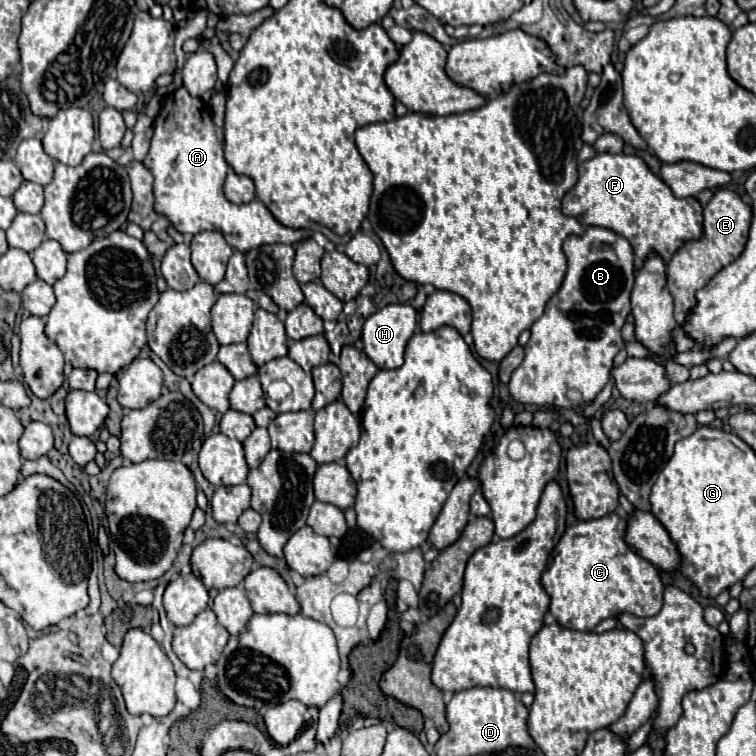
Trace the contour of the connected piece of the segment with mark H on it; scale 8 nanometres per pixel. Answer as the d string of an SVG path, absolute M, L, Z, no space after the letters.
M386 305L384 309L370 315L362 327L362 343L366 355L378 369L396 369L404 363L404 349L416 329L416 309L412 305Z

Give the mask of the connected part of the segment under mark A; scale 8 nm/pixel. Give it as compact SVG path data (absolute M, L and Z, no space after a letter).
M186 87L162 99L162 109L154 119L152 145L142 163L154 175L154 209L166 215L180 233L196 235L208 229L220 231L226 243L242 253L264 243L298 243L304 239L304 231L294 231L278 223L262 201L256 199L236 205L226 199L222 187L228 163L222 143L218 143L210 109L200 97L192 97Z

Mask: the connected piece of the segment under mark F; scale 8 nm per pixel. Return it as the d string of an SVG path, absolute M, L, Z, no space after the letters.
M598 153L580 163L578 175L578 183L562 199L562 213L578 219L584 227L596 225L626 237L634 247L634 263L638 267L648 251L656 251L664 261L670 261L686 241L702 235L702 207L698 199L676 199L670 187L636 155Z

